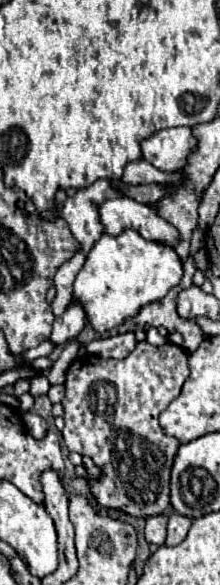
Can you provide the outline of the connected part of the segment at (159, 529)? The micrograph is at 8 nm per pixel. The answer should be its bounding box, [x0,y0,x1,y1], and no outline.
[146,513,168,545]

